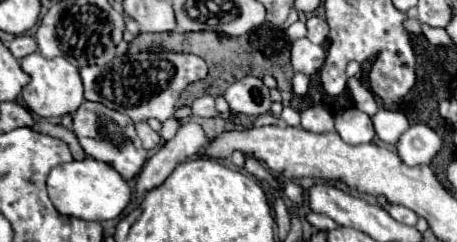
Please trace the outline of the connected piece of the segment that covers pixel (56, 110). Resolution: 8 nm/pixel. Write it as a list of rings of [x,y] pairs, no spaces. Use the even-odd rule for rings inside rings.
[[[33,52],[25,58],[19,60],[21,68],[25,74],[29,74],[29,84],[25,84],[21,96],[23,102],[27,104],[27,108],[43,118],[51,118],[51,116],[65,116],[75,112],[81,102],[83,102],[83,84],[81,84],[81,76],[79,70],[65,62],[65,58],[43,58],[39,52]]]

